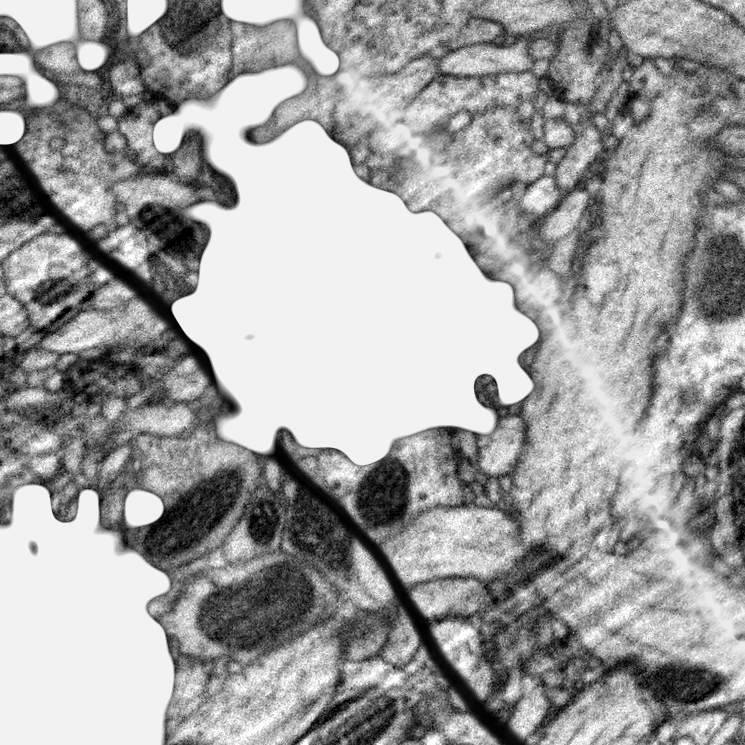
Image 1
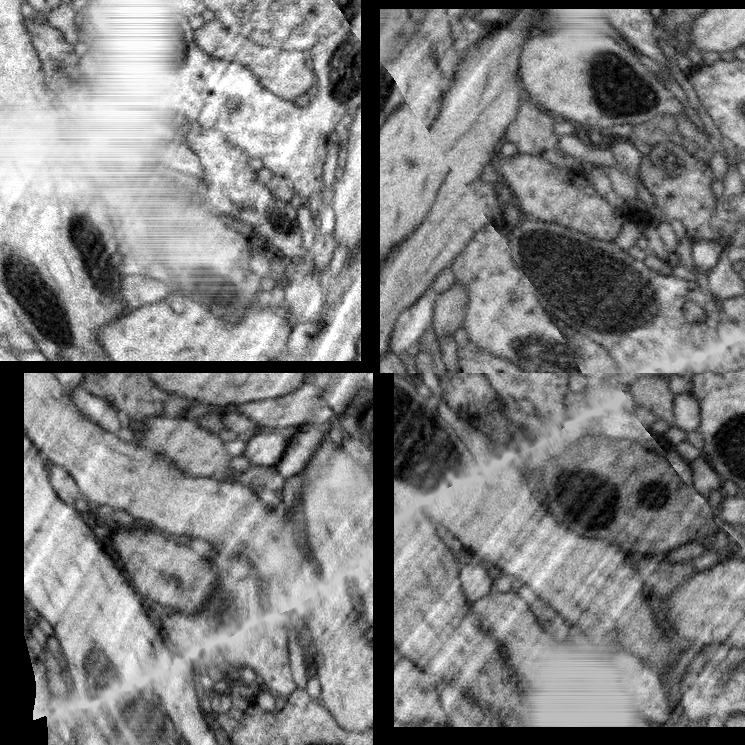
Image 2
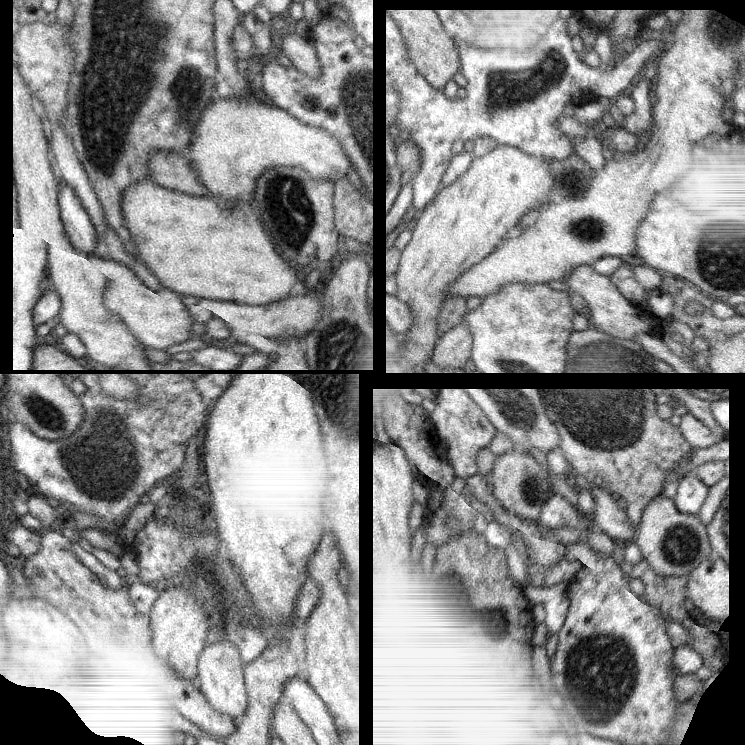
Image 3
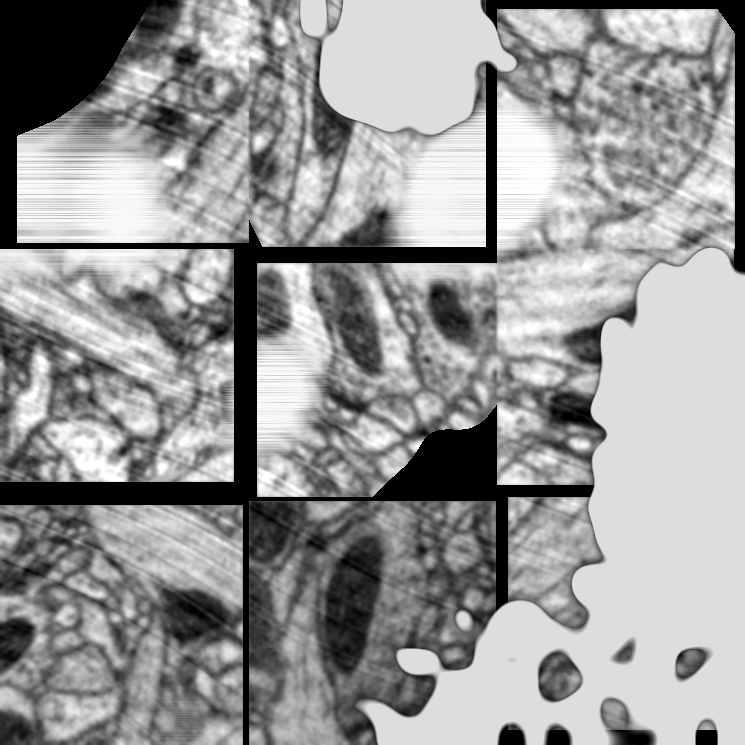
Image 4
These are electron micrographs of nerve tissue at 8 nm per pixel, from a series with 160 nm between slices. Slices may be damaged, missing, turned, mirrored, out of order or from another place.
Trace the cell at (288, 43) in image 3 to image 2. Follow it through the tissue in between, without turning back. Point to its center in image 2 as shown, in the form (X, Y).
(176, 156)

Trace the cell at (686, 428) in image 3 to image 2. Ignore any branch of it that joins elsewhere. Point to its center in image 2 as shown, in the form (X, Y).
(724, 282)

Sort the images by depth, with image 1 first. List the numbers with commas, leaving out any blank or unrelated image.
1, 4, 2, 3

